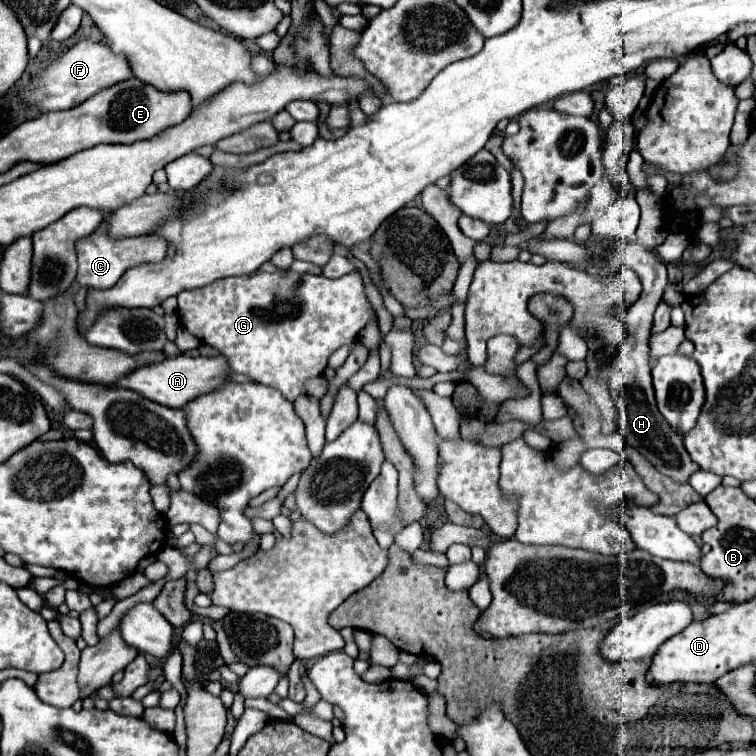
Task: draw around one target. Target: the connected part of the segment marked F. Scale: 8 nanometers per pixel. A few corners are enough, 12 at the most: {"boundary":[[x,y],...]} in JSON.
{"boundary":[[78,41],[22,99],[42,113],[72,109],[132,79],[126,55]]}

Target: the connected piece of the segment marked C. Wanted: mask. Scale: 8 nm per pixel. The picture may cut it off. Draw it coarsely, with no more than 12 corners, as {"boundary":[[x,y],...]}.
{"boundary":[[162,239],[76,243],[78,283],[110,289],[122,273],[166,255]]}

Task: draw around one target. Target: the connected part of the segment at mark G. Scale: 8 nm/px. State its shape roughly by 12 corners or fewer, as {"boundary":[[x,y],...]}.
{"boundary":[[264,263],[178,295],[234,373],[288,401],[368,323],[358,271]]}

